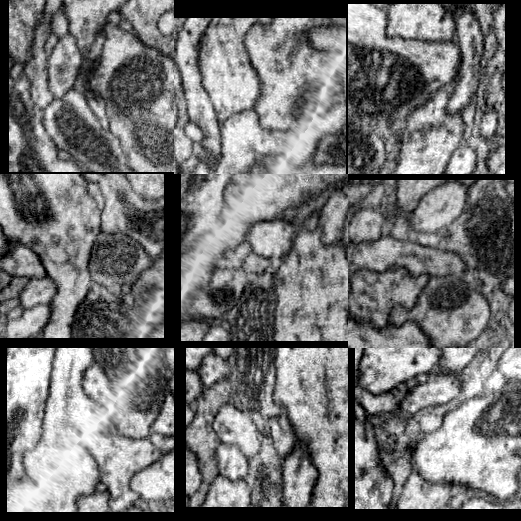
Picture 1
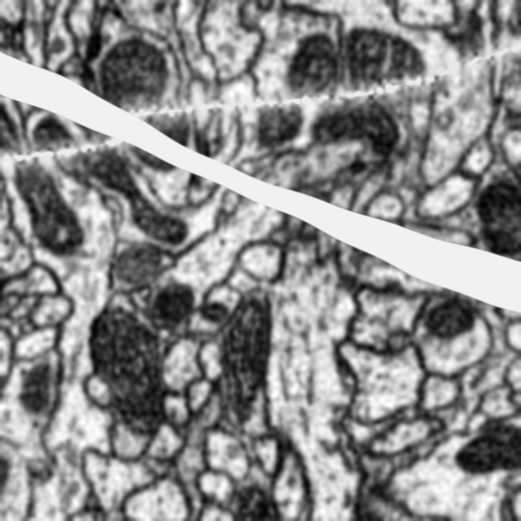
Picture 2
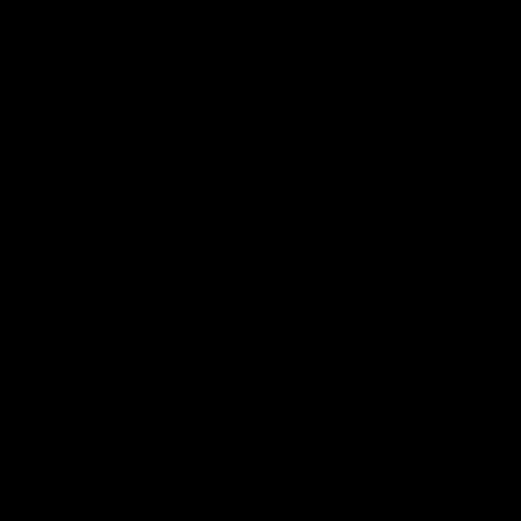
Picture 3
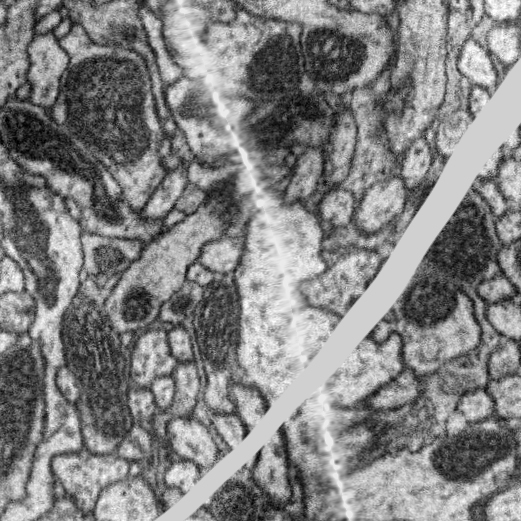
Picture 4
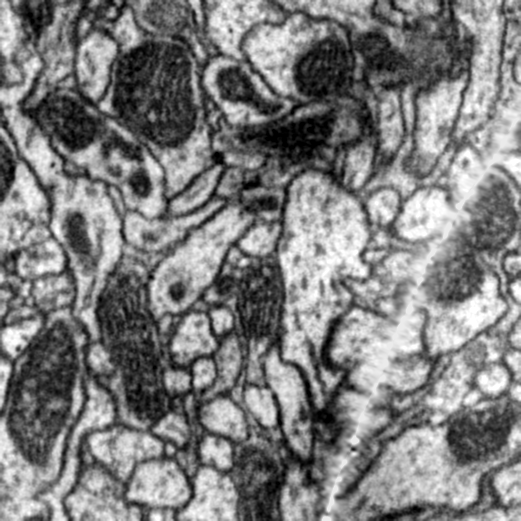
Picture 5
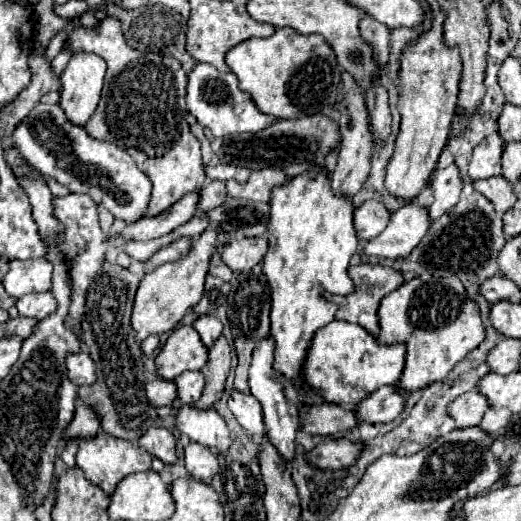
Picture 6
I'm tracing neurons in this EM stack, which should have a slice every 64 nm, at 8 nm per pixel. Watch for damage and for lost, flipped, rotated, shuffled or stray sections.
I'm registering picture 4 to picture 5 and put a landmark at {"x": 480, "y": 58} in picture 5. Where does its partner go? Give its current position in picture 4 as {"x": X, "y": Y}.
{"x": 425, "y": 50}

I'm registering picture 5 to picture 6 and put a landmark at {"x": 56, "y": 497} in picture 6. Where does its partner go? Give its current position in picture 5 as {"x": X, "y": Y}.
{"x": 69, "y": 484}

